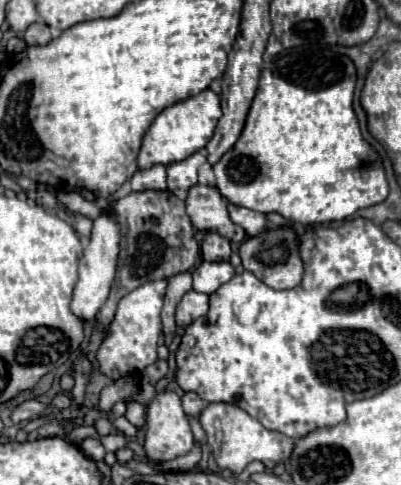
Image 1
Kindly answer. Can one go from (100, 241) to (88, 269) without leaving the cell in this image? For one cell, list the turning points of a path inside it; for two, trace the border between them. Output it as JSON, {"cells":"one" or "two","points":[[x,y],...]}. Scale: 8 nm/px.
{"cells":"one","points":[[96,257]]}

